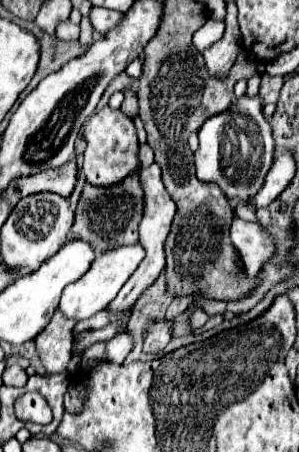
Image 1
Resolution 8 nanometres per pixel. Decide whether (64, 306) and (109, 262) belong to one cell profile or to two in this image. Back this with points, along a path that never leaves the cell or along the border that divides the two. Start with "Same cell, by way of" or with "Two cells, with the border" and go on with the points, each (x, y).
Same cell, by way of (88, 288)

